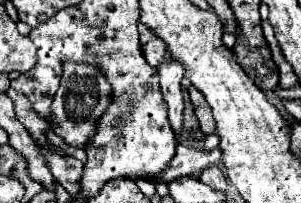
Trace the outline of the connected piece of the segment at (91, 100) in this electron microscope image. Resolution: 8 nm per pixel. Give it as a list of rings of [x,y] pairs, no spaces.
[[[64,63],[64,75],[52,103],[54,133],[60,135],[68,145],[76,145],[84,149],[88,137],[94,133],[94,123],[108,107],[108,101],[110,101],[110,83],[104,79],[104,75],[96,67]]]

